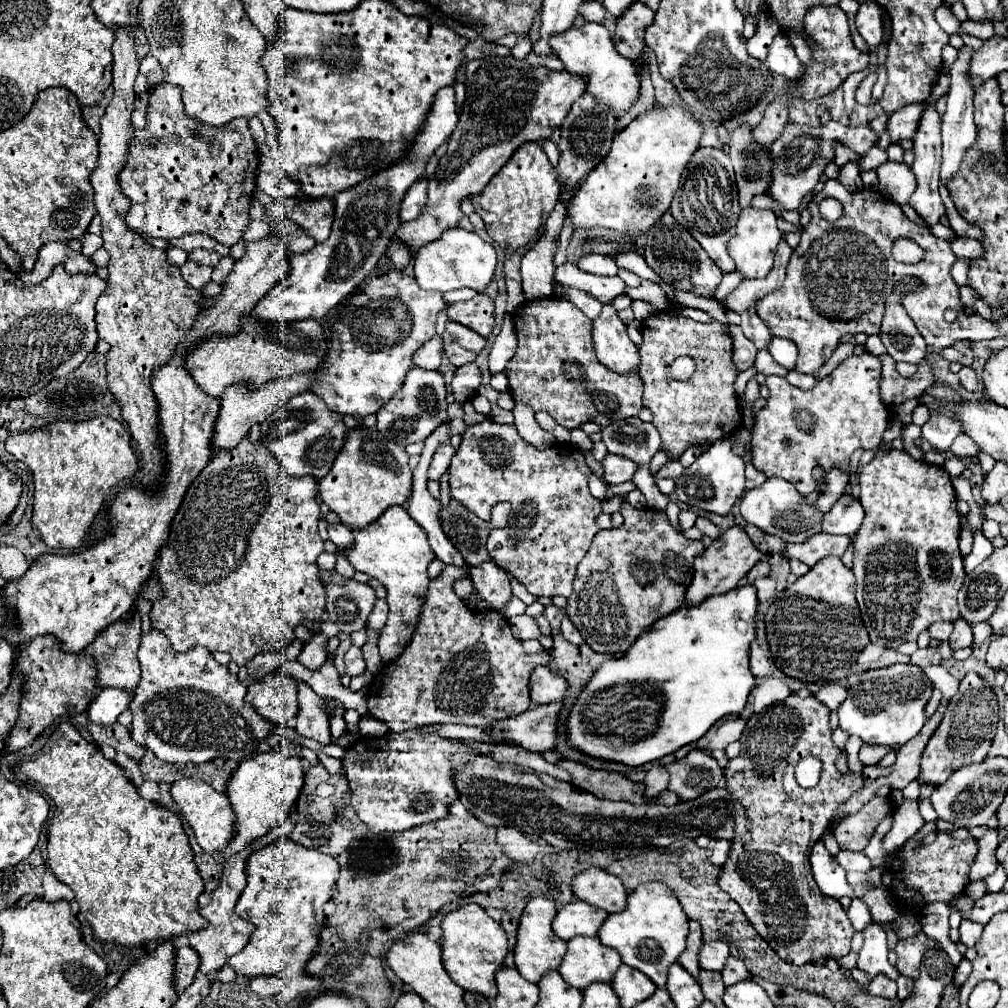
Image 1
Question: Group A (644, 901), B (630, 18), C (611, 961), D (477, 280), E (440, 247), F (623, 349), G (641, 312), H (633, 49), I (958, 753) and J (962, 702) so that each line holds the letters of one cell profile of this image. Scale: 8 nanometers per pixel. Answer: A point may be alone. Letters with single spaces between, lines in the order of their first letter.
A
B H
C
D E
F
G
I J

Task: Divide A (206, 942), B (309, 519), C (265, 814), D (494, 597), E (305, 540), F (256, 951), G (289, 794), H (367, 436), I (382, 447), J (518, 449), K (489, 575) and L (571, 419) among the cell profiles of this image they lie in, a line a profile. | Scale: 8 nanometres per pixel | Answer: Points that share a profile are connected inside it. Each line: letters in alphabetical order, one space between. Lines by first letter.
A
B E
C G
D K
F
H I
J
L

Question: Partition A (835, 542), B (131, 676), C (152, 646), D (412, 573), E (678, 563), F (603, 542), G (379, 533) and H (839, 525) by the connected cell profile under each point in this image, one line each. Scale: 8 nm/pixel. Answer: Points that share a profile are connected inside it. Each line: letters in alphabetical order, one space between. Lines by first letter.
A
B
C
D G
E F
H

